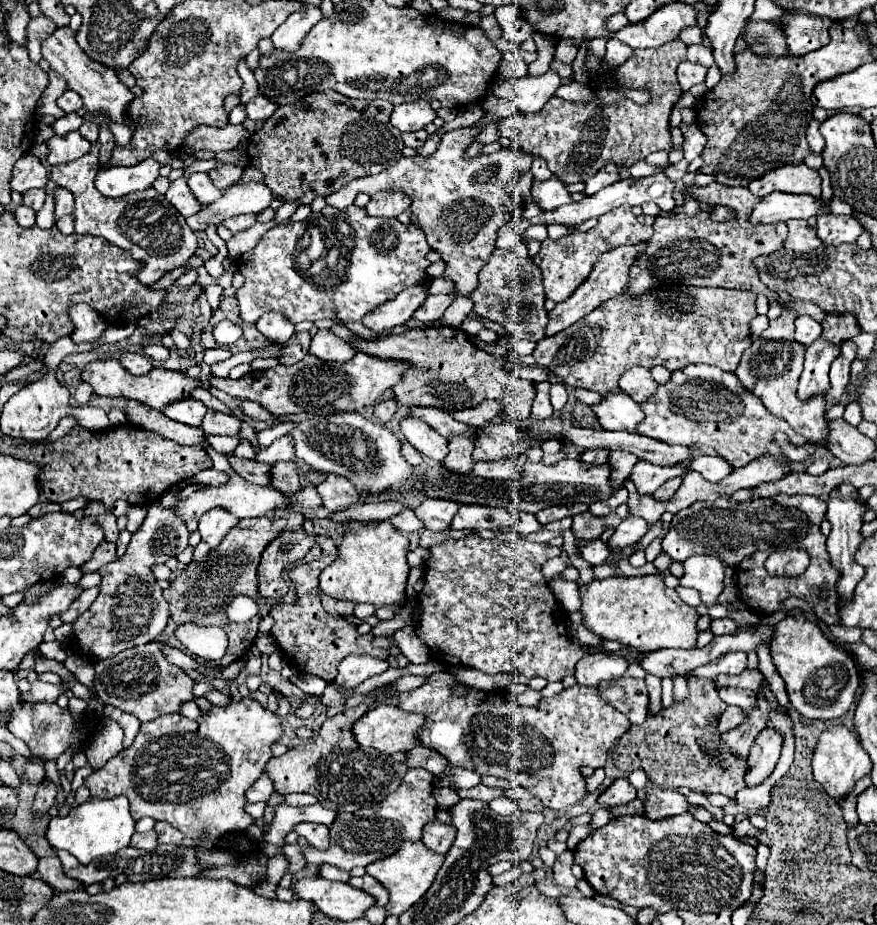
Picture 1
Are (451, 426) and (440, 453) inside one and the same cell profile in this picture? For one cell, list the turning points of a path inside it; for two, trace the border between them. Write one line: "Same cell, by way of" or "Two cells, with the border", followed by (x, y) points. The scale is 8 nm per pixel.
Two cells, with the border (410, 415), (431, 426), (440, 436), (449, 439)

